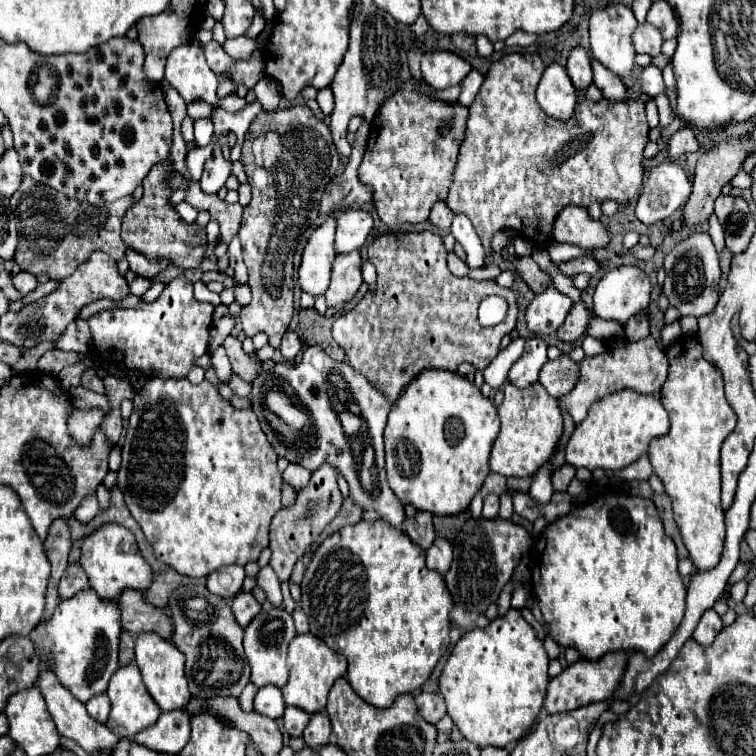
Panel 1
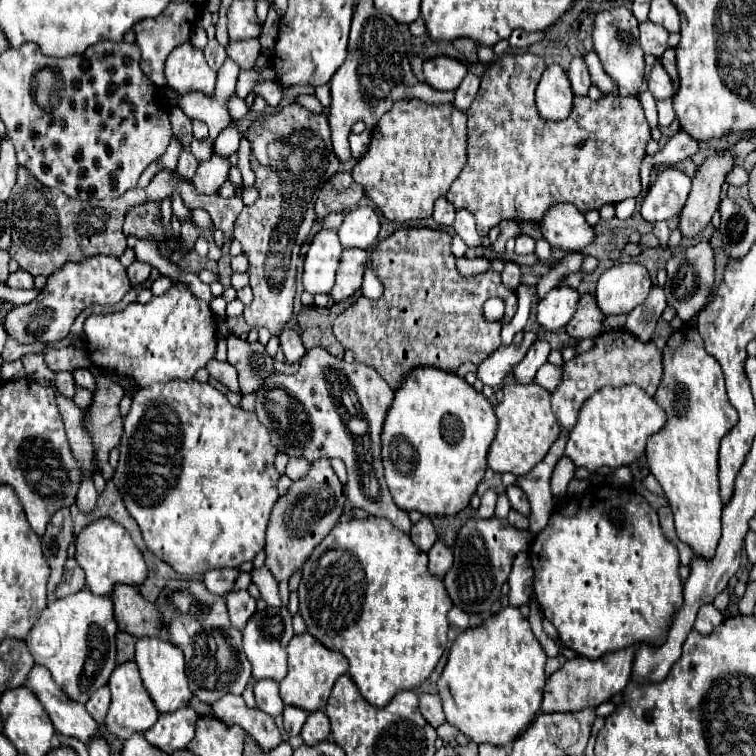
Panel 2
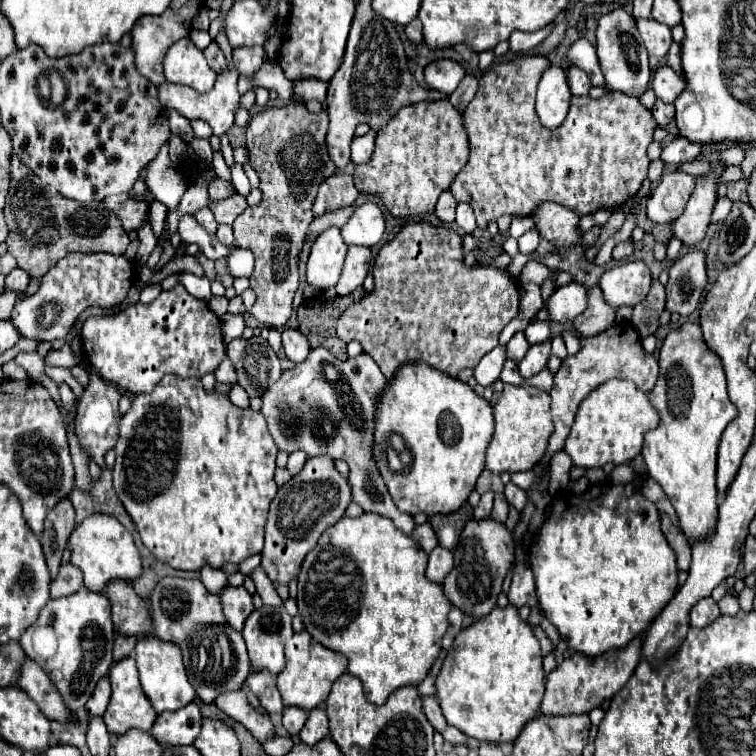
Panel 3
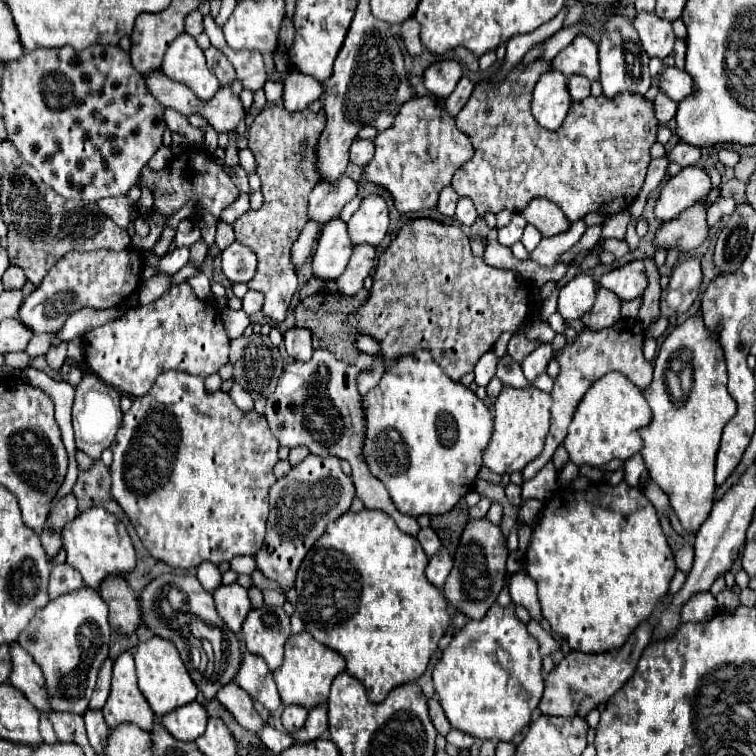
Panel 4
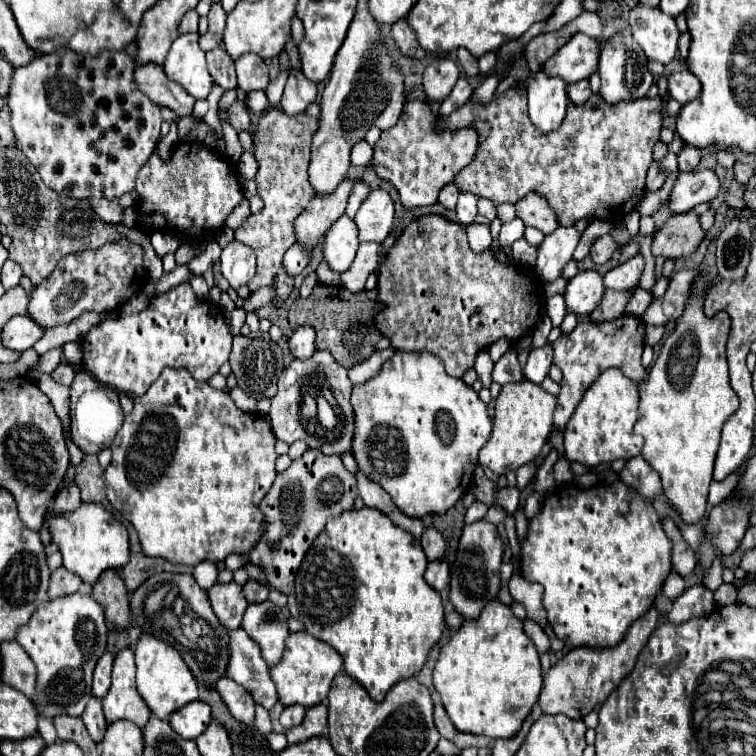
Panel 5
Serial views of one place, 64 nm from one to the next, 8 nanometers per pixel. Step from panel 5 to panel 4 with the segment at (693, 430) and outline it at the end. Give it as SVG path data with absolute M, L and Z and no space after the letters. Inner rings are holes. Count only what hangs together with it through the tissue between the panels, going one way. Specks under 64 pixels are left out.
M700 314L690 316L666 336L654 360L654 380L644 390L644 398L652 408L652 422L640 432L644 440L640 454L650 478L668 494L682 526L688 532L698 532L714 504L714 462L722 428L736 414L734 398L726 388L722 348L710 340Z

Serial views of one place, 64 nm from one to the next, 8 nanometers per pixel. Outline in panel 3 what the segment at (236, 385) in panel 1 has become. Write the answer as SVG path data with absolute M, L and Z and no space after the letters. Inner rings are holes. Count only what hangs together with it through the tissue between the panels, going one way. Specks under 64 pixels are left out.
M224 358L218 364L218 368L214 370L214 376L216 376L218 382L226 382L226 384L232 384L232 386L236 384L236 372L234 372L234 366L230 364L228 358Z

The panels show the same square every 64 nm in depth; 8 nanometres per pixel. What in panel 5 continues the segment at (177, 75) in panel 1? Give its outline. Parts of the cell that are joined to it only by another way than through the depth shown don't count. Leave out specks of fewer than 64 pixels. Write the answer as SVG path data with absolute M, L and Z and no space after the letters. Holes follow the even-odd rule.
M180 34L164 60L164 72L170 80L182 84L196 100L208 98L214 80L206 68L204 52L198 46L198 34Z

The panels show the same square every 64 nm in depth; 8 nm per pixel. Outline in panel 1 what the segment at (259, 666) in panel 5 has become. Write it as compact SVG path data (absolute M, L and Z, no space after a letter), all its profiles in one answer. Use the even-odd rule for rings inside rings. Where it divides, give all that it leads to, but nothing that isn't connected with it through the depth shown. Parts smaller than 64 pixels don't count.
M266 686L257 691L256 698L254 698L254 712L276 720L276 718L282 718L284 708L286 708L286 704L282 700L280 688Z

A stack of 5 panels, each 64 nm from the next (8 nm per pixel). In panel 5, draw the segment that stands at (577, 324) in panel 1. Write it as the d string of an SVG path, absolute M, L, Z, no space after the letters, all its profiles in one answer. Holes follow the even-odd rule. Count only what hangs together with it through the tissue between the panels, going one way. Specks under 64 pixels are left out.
M604 290L602 302L592 310L590 320L596 322L596 324L602 324L602 322L608 322L608 320L614 320L614 318L622 316L628 298L630 298L630 294L626 294L626 292Z

